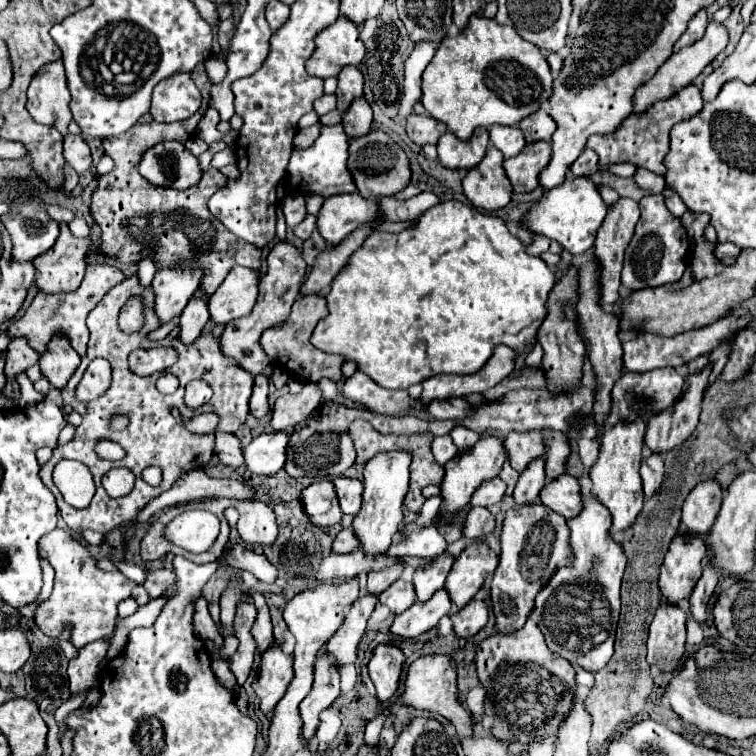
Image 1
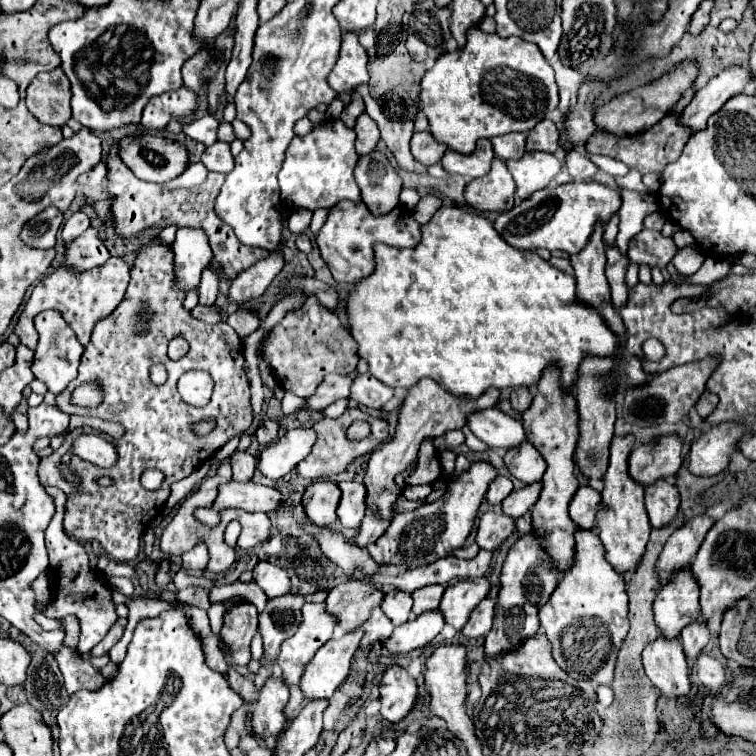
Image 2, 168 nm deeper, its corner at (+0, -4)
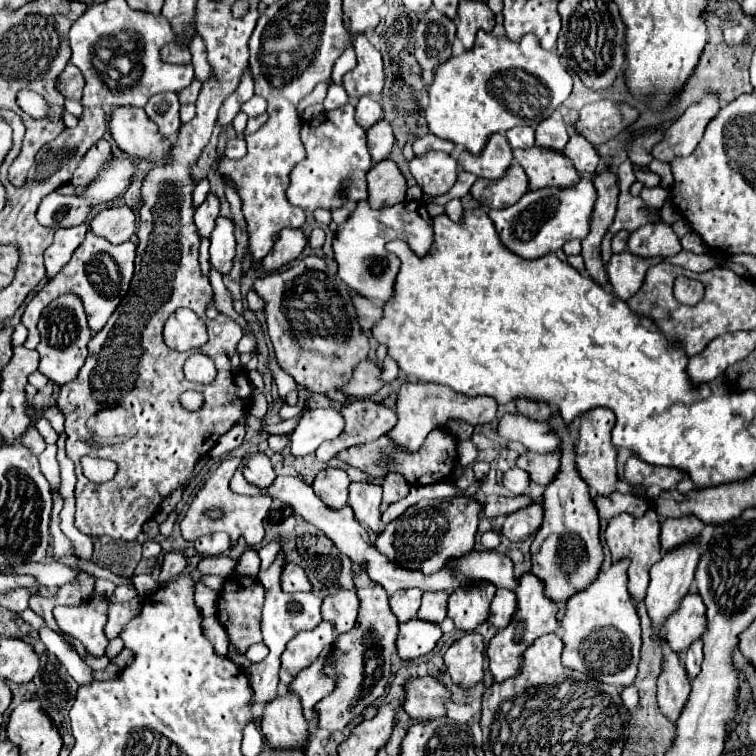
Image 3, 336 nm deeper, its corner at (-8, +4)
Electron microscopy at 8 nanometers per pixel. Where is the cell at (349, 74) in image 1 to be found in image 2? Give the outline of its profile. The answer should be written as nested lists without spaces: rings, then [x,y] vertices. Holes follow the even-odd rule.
[[[353,91],[349,105],[347,105],[347,107],[343,109],[343,113],[341,113],[341,121],[343,121],[347,127],[353,127],[353,125],[355,125],[355,119],[357,119],[363,111],[365,111],[363,99],[361,99],[359,91]]]

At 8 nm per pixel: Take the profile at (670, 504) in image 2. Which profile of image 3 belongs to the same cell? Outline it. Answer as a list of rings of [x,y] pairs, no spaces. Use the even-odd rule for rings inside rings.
[[[683,517],[683,519],[665,519],[661,525],[661,547],[663,551],[673,551],[679,545],[693,541],[701,535],[703,523],[697,517]]]

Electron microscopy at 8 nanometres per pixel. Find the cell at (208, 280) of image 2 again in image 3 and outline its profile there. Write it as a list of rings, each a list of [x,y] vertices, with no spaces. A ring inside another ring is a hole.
[[[217,217],[217,225],[211,233],[211,263],[217,271],[227,275],[233,267],[233,257],[235,257],[235,225],[227,217]]]

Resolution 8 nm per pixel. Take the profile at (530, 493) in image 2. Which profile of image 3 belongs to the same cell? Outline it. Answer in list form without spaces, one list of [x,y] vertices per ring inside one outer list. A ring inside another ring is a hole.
[[[489,495],[483,503],[483,517],[493,519],[499,515],[507,515],[513,513],[525,505],[531,503],[531,497],[527,495],[519,495],[519,497],[499,497],[499,495]]]

